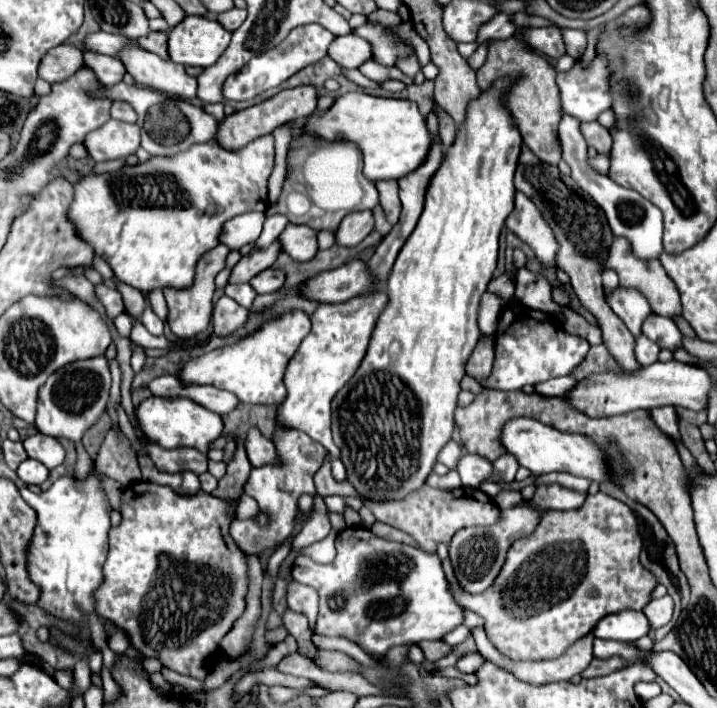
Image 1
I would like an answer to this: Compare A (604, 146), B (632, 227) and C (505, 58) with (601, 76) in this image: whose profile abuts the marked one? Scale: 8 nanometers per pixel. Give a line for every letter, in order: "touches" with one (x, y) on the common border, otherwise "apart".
A: touches (588, 121)
B: touches (572, 115)
C: touches (559, 91)

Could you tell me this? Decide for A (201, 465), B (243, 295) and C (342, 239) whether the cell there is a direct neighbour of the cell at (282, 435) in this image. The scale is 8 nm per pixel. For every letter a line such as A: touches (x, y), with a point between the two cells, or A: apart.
A: apart
B: apart
C: apart

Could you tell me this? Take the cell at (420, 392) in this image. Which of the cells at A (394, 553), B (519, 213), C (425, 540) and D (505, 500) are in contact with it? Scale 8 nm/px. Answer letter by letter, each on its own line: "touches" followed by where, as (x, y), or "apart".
A: apart
B: touches (513, 207)
C: touches (393, 499)
D: apart

